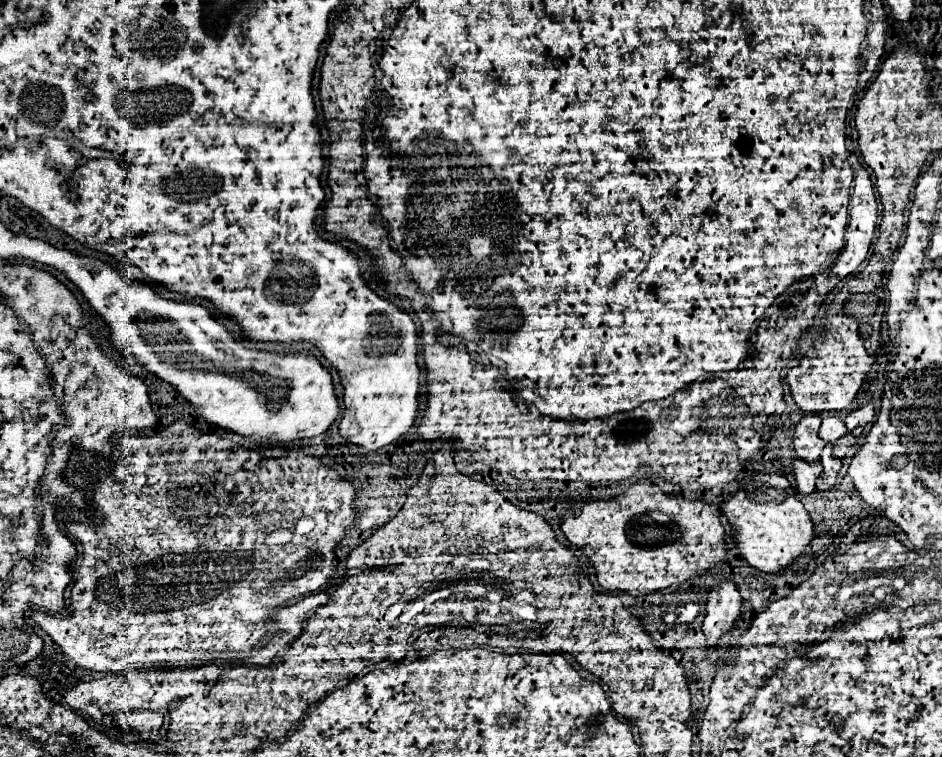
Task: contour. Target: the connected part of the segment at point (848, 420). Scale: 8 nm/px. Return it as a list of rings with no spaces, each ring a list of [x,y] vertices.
[[[864,404],[858,410],[850,410],[844,414],[844,424],[848,430],[854,430],[856,426],[864,426],[868,422],[872,422],[874,418],[874,406],[872,404]]]

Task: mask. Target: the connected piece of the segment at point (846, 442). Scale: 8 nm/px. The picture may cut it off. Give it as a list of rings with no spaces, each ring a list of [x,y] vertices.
[[[848,432],[833,445],[832,455],[835,458],[842,459],[846,456],[848,449],[857,443],[858,439],[851,432]]]

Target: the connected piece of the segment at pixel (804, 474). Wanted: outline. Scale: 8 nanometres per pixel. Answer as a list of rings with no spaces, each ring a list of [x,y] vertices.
[[[792,460],[792,470],[796,478],[796,490],[802,494],[810,494],[816,490],[816,478],[822,474],[820,462],[806,462],[806,460]]]

